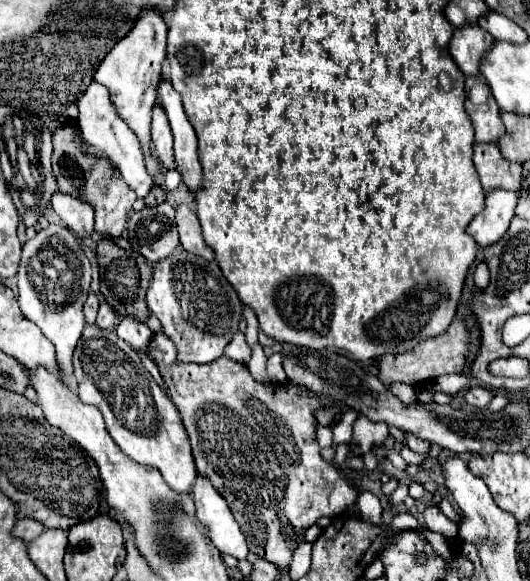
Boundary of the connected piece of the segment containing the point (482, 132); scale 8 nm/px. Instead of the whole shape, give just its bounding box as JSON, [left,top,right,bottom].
[466,95,504,143]

